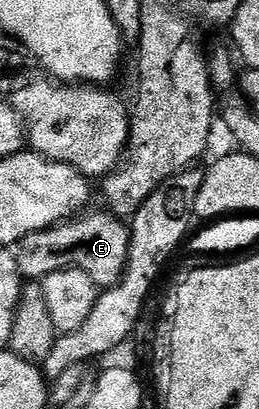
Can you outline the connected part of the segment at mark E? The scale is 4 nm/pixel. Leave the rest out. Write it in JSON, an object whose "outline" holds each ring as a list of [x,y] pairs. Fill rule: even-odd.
{"outline":[[[101,210],[102,212],[90,212],[87,211],[85,214],[79,214],[69,222],[63,222],[60,224],[53,224],[51,228],[45,228],[39,232],[30,232],[23,238],[16,246],[16,259],[18,261],[18,274],[22,277],[23,281],[26,282],[40,282],[48,274],[53,272],[59,272],[65,268],[79,268],[84,270],[84,274],[88,274],[88,278],[92,278],[92,282],[97,284],[99,289],[105,290],[112,284],[117,284],[122,279],[122,272],[126,269],[126,258],[128,256],[128,250],[130,249],[130,229],[119,217],[111,214],[109,211]]]}

